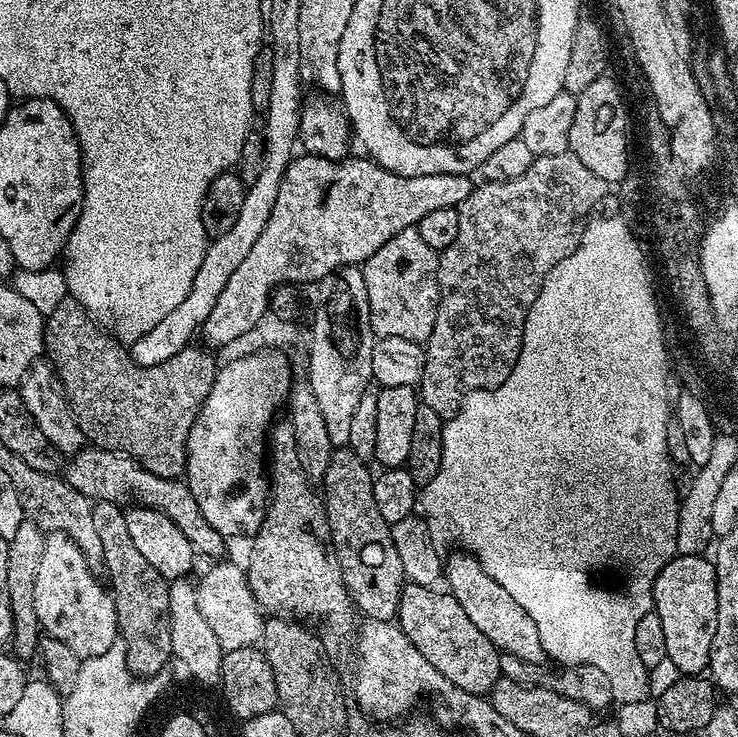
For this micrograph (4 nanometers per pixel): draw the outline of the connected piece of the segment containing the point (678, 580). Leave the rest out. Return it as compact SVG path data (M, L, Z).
M707 555L672 557L658 574L652 587L652 603L662 622L666 637L666 654L683 675L695 676L703 673L708 666L710 650L714 642L714 630L718 626L718 590L716 589L716 566Z

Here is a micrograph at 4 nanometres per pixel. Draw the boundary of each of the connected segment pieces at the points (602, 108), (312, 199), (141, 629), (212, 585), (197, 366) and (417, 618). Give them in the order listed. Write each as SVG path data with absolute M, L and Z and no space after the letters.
M611 75L599 76L586 90L576 96L574 123L570 125L568 151L586 165L593 174L598 174L610 186L623 185L630 176L628 171L628 108L620 88L611 80Z
M297 155L288 164L284 177L278 186L278 199L270 210L270 222L266 222L266 230L258 237L258 242L250 246L250 254L230 274L230 282L226 282L226 290L218 294L218 302L214 302L214 310L210 310L210 318L202 326L203 343L209 349L224 348L235 340L252 332L269 315L268 289L281 287L283 284L311 285L323 281L349 266L363 266L367 260L394 234L402 234L402 230L415 228L416 223L433 210L459 208L461 202L471 194L474 180L471 175L455 176L454 174L426 174L425 176L403 176L386 170L375 160L330 160L321 156Z
M98 500L93 503L92 513L94 514L94 527L98 534L98 538L102 538L102 554L104 555L104 566L106 569L107 583L110 585L110 595L114 602L114 610L116 611L116 627L118 629L119 639L122 640L126 646L125 654L128 659L128 668L137 677L159 677L160 671L167 666L168 660L173 659L172 647L170 646L170 594L168 593L169 581L162 578L162 574L158 574L158 570L154 570L154 566L150 566L150 562L146 562L146 557L140 553L134 546L134 541L130 538L129 530L126 527L126 518L124 517L125 509L119 503L114 501Z
M222 562L213 563L216 565L201 580L195 581L198 610L218 637L218 646L222 646L224 653L259 645L264 634L266 616L250 590L248 573L241 565L239 568L236 564L218 563Z
M72 296L58 302L58 310L51 312L44 321L44 350L47 363L56 371L61 384L67 386L68 402L72 406L72 413L76 416L85 441L100 449L135 457L145 470L156 474L158 478L183 477L188 466L190 426L194 426L198 410L202 410L202 402L206 402L206 394L210 394L210 386L214 386L214 378L218 371L218 363L216 364L215 358L212 357L215 355L207 347L189 346L178 350L174 358L158 362L158 366L143 368L134 363L132 353L125 345L116 342L111 345L112 360L106 361L104 372L100 372L104 340L106 341L106 336L100 325Z
M405 583L398 602L396 620L410 642L414 644L415 649L425 656L426 662L430 662L430 666L434 666L434 670L438 670L442 678L454 682L454 686L466 690L470 695L484 696L491 693L492 687L502 679L500 675L502 653L496 649L494 642L490 642L490 638L486 638L486 634L482 634L482 630L478 630L478 626L474 626L474 622L470 622L466 610L458 606L458 598L454 598L451 592L441 590L439 587L427 588Z

